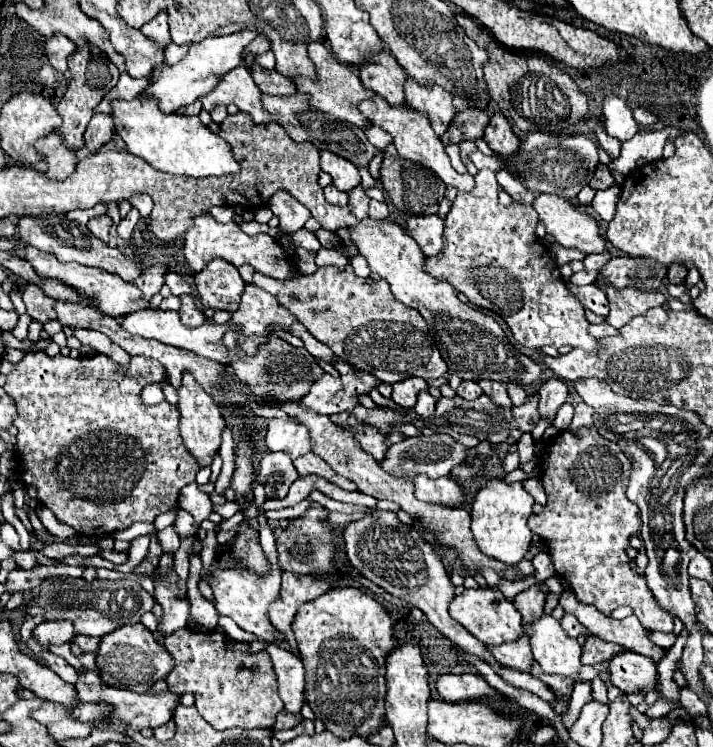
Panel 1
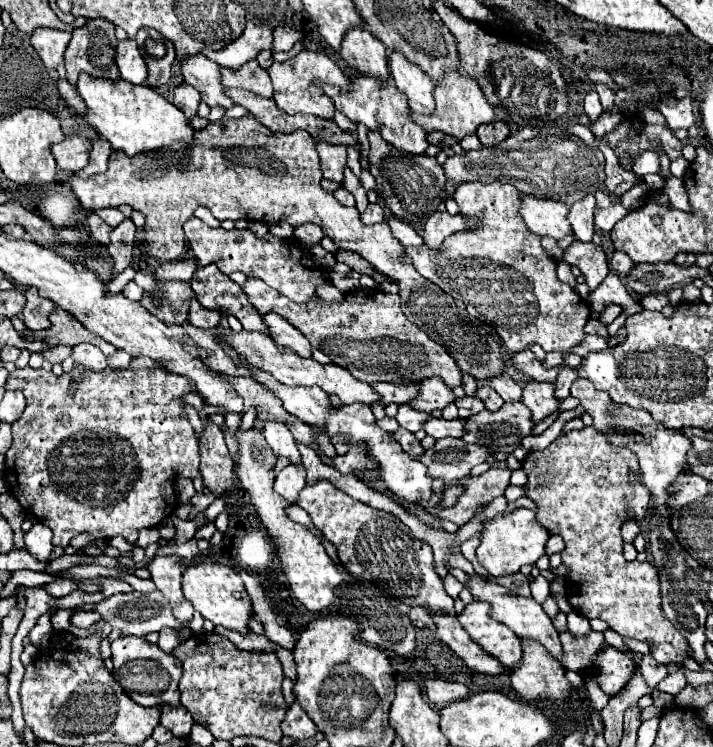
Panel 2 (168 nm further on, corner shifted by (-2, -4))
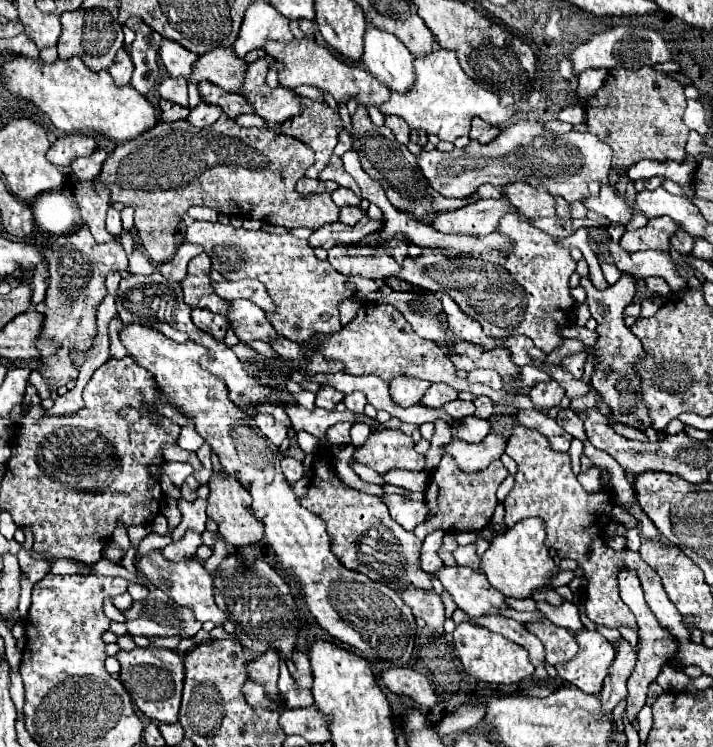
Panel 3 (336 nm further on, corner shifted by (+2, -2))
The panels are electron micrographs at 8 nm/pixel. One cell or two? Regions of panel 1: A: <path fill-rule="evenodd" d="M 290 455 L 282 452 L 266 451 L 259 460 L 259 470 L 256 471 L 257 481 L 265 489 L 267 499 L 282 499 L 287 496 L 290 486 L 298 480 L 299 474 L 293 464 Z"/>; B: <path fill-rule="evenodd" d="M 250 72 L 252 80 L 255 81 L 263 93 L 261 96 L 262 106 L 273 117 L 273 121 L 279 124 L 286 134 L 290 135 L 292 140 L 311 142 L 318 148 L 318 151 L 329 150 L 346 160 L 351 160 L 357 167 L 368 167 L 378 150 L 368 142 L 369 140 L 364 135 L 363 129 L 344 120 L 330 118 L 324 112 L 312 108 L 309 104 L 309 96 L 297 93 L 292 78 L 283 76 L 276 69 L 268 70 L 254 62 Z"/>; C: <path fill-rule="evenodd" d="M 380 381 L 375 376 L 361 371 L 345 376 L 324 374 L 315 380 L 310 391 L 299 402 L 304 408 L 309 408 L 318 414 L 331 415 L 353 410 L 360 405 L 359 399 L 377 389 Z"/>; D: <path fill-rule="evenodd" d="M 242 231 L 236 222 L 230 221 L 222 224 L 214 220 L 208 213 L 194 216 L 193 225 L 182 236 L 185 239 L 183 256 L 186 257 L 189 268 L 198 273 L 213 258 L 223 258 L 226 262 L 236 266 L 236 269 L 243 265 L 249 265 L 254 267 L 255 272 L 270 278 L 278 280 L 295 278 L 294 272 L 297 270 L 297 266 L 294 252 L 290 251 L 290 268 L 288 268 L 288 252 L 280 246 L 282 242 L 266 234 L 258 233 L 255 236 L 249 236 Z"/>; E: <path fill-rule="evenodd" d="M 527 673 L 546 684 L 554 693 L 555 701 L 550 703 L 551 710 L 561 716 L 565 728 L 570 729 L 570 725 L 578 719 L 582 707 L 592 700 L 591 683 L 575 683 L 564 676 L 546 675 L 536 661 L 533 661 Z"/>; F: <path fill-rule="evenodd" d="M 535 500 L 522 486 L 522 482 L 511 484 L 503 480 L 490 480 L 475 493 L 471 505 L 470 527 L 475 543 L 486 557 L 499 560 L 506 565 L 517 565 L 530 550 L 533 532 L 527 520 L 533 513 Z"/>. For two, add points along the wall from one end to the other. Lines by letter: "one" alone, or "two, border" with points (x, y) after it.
A: one
B: two, border (263, 93), (271, 95), (297, 93)
C: one
D: one
E: two, border (575, 683), (570, 694), (568, 707), (561, 717)
F: one

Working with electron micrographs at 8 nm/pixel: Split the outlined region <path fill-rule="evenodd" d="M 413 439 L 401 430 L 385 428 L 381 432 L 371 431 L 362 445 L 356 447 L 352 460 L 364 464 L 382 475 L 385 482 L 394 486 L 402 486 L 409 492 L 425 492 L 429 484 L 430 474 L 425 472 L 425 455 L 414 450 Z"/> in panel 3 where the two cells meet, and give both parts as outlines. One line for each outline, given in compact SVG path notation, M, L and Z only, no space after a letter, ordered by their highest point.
M385 428L381 432L371 431L370 436L362 445L356 447L352 460L374 469L379 475L386 475L393 469L410 469L410 471L425 471L425 455L414 450L413 439L401 430Z
M393 469L383 475L386 483L402 486L409 492L425 492L429 484L430 474L425 471L410 471L410 469Z

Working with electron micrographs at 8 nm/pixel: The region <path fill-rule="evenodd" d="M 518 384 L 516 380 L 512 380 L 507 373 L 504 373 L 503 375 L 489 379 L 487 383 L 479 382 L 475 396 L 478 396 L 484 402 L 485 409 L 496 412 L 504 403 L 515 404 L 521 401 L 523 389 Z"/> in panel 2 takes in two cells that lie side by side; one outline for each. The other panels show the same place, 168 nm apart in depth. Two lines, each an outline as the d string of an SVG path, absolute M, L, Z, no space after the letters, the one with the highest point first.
M507 373L489 379L489 384L500 394L505 403L515 404L522 399L523 389Z
M479 382L477 387L475 396L478 396L478 398L484 402L485 409L496 412L504 405L504 399L490 386L489 382Z

